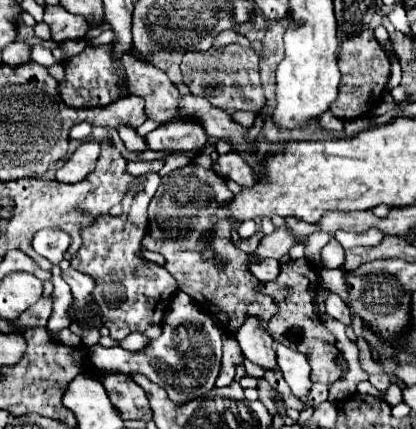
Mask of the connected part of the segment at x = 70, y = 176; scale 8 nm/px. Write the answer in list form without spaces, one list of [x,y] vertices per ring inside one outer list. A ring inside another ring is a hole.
[[[84,141],[72,157],[56,171],[56,179],[64,183],[76,183],[82,181],[92,167],[96,167],[96,159],[100,155],[100,145],[96,141]]]

